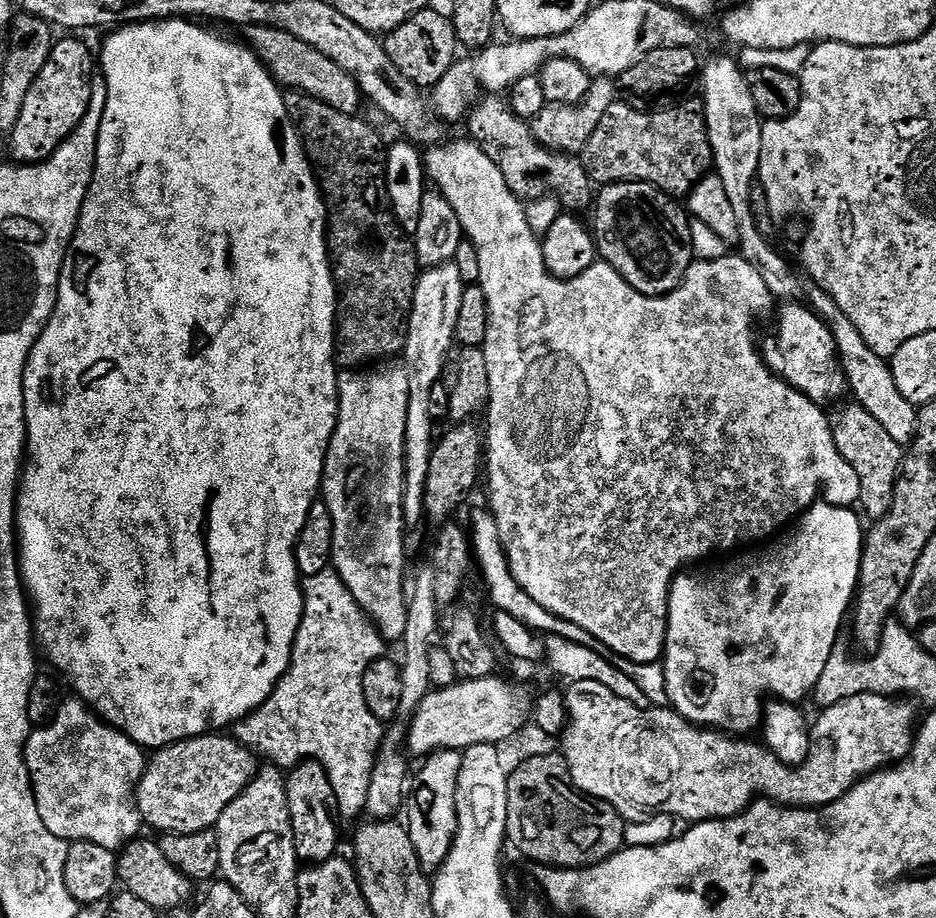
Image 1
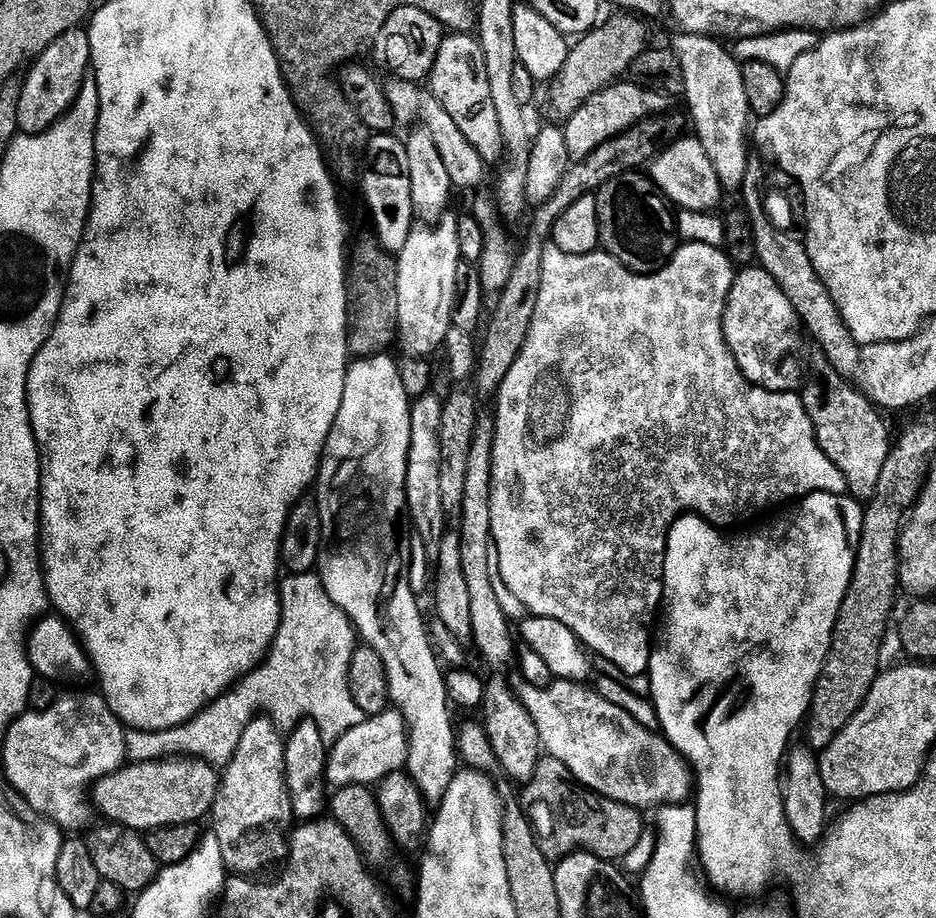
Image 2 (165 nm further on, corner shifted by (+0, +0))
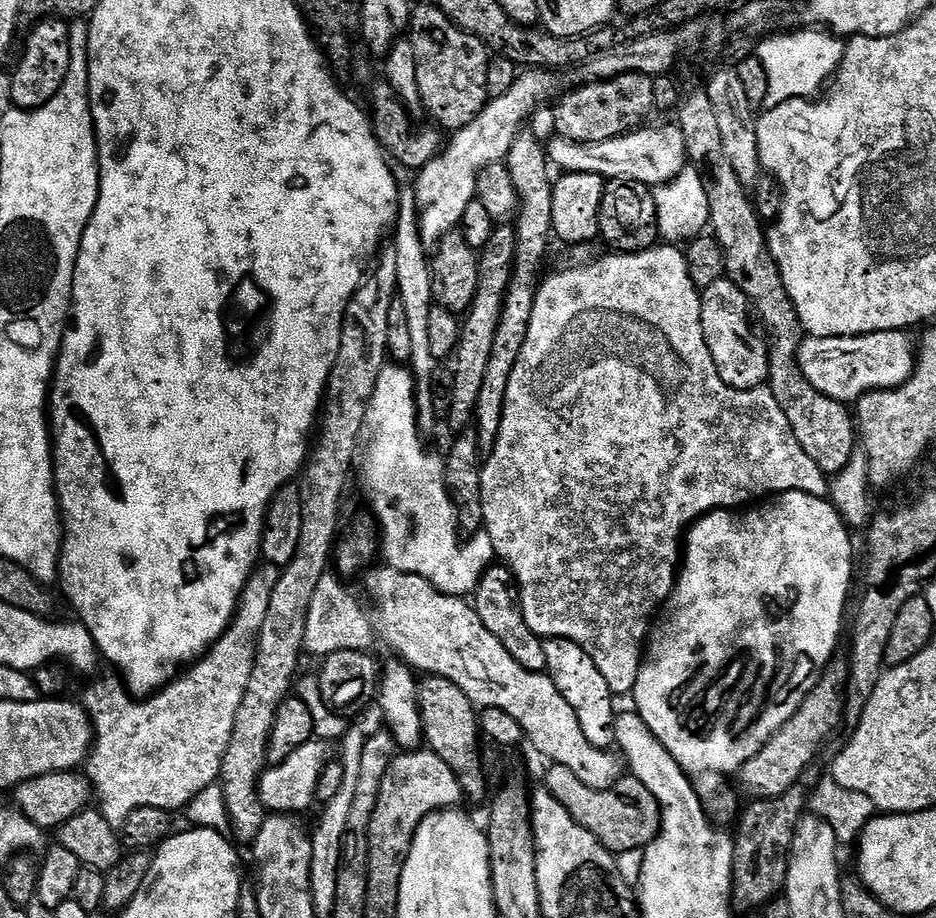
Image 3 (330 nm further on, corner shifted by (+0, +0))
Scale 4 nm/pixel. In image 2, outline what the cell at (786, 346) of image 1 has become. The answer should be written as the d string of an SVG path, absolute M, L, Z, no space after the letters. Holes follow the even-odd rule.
M741 267L737 271L724 311L724 337L749 384L768 392L796 392L801 387L800 360L788 353L788 332L801 328L790 299L764 267Z

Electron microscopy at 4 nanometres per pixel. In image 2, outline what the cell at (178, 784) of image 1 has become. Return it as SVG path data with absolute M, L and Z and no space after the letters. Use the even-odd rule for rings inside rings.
M195 758L167 759L161 762L132 762L96 781L90 800L105 821L147 834L153 828L175 824L195 824L211 813L220 792L220 776L213 765Z

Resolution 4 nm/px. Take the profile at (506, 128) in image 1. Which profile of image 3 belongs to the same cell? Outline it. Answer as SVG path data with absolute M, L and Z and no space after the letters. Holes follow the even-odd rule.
M431 2L411 9L410 39L417 55L418 88L427 115L432 115L437 120L433 121L444 130L470 126L470 122L482 114L490 99L488 45L458 27Z

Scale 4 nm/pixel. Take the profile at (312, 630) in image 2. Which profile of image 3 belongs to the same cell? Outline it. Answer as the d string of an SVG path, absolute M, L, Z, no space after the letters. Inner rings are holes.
M257 563L240 596L240 606L231 624L206 655L189 667L193 668L181 680L169 680L163 688L147 698L133 696L120 678L100 680L85 690L82 703L92 719L94 733L92 751L86 761L86 775L98 797L98 810L112 828L123 829L126 818L130 818L132 811L142 806L158 806L169 814L175 813L175 808L187 809L195 796L219 781L226 746L230 746L230 734L234 734L234 718L238 718L238 706L242 706L244 687L252 673L253 657L240 656L240 643L251 645L259 637L266 610L270 610L270 594L280 573L281 569L274 564ZM231 672L236 684L228 684L224 688L224 679Z

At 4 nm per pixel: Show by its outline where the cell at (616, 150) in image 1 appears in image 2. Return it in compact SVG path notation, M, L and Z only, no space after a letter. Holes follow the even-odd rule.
M622 81L614 82L604 91L592 95L572 116L567 117L563 131L568 154L573 161L586 159L600 145L628 131L646 117L667 113L671 109L671 99L663 93L638 82Z

